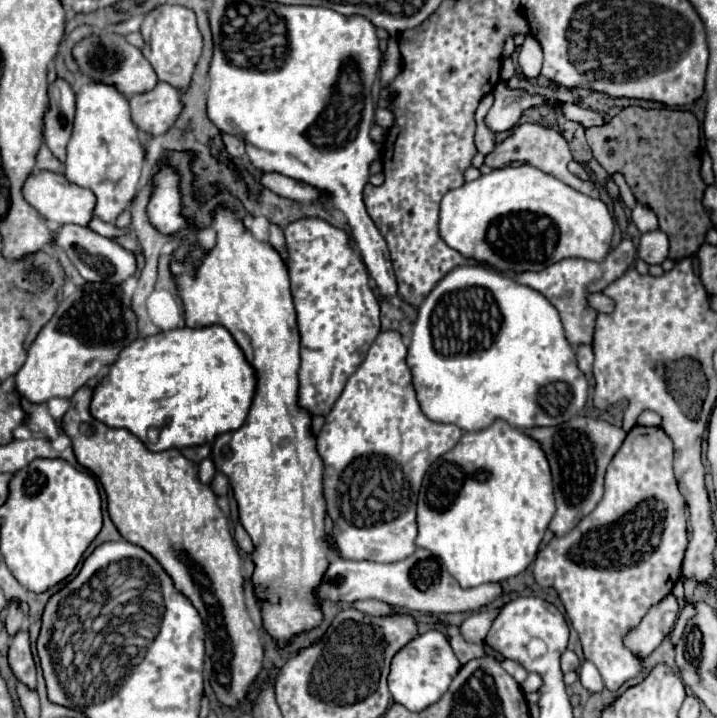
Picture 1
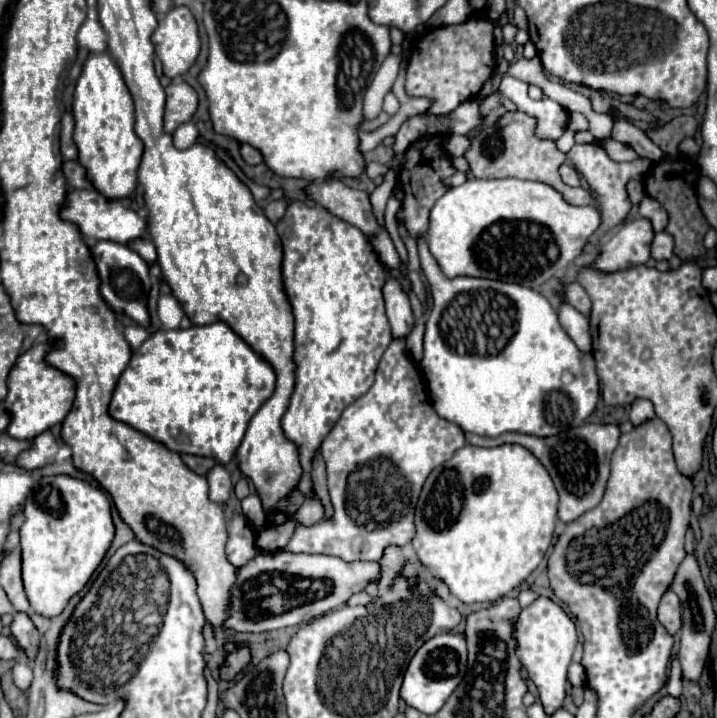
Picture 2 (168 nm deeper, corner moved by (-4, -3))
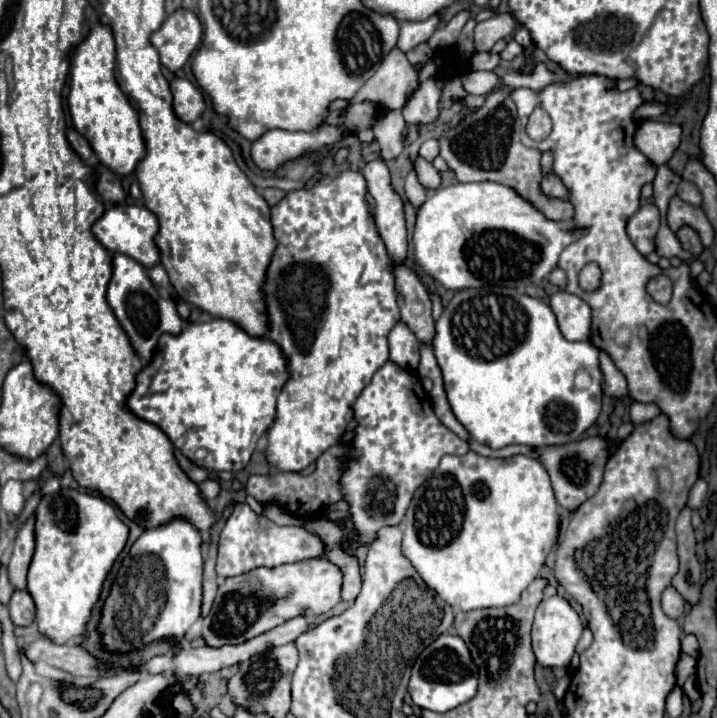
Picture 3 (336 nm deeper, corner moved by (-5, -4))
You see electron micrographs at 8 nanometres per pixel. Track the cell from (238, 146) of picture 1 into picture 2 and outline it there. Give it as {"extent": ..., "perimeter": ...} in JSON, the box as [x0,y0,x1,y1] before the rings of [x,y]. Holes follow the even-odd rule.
{"extent":[241,144,263,166],"perimeter":[[[243,144],[243,146],[241,146],[241,156],[243,156],[243,160],[245,160],[247,164],[253,164],[253,166],[263,162],[263,156],[261,156],[261,152],[259,152],[257,148],[249,146],[249,144]]]}

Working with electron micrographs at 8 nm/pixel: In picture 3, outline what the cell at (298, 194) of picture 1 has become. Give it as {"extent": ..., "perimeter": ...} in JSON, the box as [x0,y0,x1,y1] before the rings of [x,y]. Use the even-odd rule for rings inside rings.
{"extent":[392,263,434,341],"perimeter":[[[392,263],[392,273],[396,279],[398,303],[402,311],[402,321],[412,329],[412,333],[420,341],[430,341],[434,335],[434,319],[432,319],[432,303],[428,297],[428,289],[416,277],[410,267],[396,267]]]}

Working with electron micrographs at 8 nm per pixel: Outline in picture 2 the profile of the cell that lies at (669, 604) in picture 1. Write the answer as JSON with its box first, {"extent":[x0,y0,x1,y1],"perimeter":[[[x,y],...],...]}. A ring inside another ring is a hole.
{"extent":[659,590,681,634],"perimeter":[[[667,590],[661,598],[659,622],[667,628],[669,634],[675,634],[681,628],[681,602],[673,590]]]}

